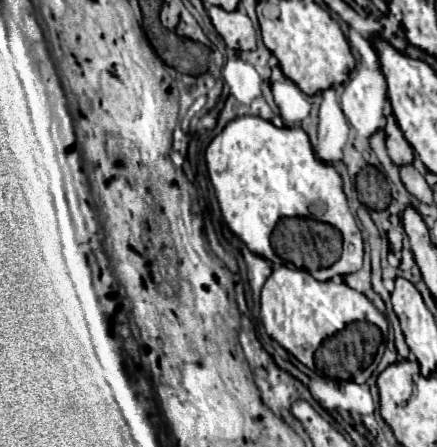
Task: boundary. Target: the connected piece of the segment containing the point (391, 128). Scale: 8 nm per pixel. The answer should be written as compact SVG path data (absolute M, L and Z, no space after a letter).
M394 114L388 116L384 132L386 132L386 148L388 148L388 154L390 154L392 162L398 164L398 166L412 162L412 156L414 156L412 146L408 144L408 140L402 134L402 130L398 128L398 122L396 122Z

